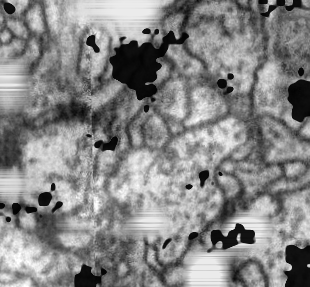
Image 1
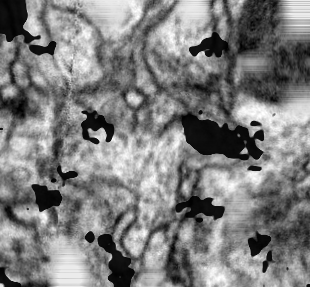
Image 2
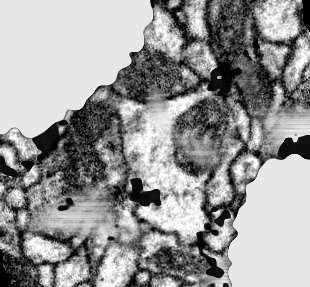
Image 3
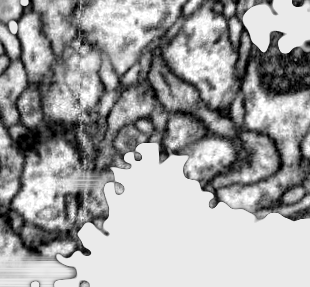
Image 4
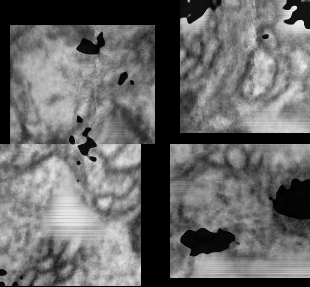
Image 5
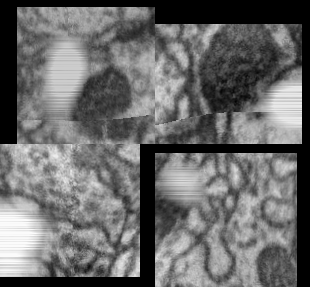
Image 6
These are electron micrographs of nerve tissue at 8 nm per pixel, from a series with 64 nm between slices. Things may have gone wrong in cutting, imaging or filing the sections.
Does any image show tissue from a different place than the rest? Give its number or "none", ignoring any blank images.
3

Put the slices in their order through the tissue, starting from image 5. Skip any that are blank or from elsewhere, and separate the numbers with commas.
5, 1, 4, 2, 6

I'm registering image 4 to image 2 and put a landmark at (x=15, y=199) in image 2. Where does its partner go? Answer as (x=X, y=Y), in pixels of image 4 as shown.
(x=42, y=236)

